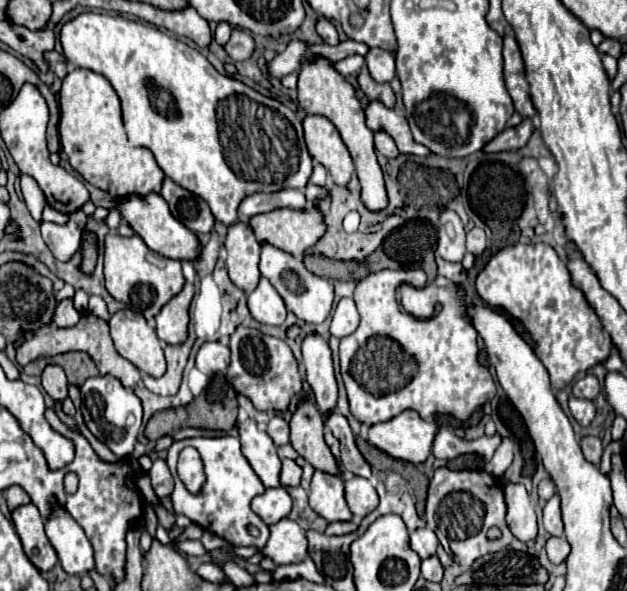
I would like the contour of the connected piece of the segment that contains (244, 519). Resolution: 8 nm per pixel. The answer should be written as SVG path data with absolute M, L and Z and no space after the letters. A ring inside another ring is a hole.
M227 435L227 437L215 437L215 439L199 437L199 439L175 441L169 447L167 465L169 465L169 469L171 469L173 477L175 477L175 491L171 495L171 501L173 501L173 507L175 507L177 515L179 513L187 515L191 521L195 521L197 525L201 525L203 529L209 529L211 533L215 533L215 535L219 535L219 537L235 543L235 545L241 545L241 547L253 545L257 549L265 547L267 535L269 535L269 527L249 507L251 499L255 495L261 495L265 491L265 485L255 475L255 471L251 469L249 461L243 457L241 443L239 443L237 437L229 437ZM183 447L195 447L201 453L201 459L203 459L203 465L205 465L205 473L207 473L207 481L205 481L205 485L203 485L203 489L201 489L199 495L189 493L187 487L177 477L175 465L177 465L177 457L179 457L179 453L181 453ZM247 525L255 525L261 531L261 535L259 537L251 537L247 533Z

